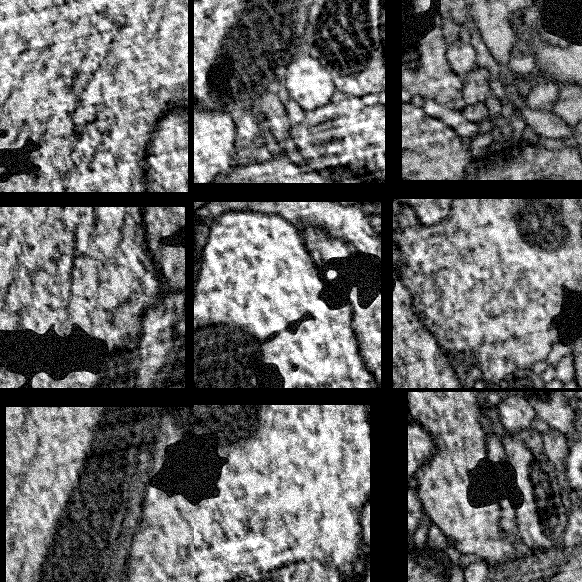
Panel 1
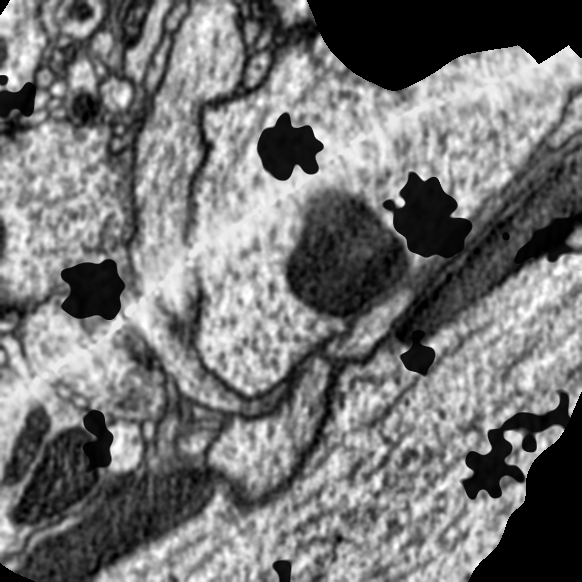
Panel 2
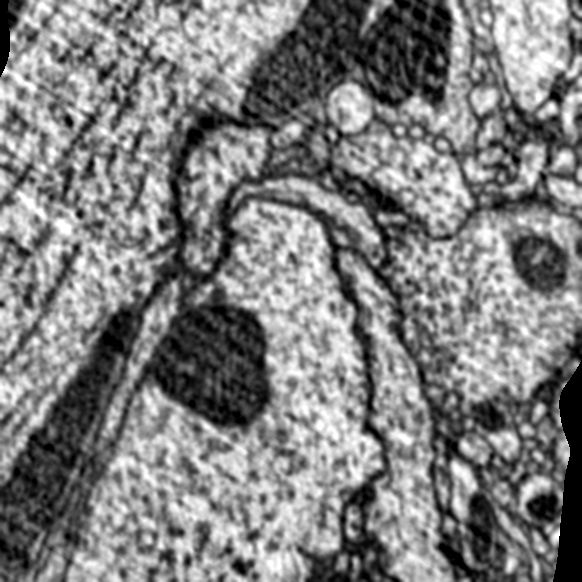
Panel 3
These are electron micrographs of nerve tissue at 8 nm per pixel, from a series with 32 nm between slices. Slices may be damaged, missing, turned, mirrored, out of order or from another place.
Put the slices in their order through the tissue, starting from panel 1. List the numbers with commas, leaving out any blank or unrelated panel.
1, 2, 3

